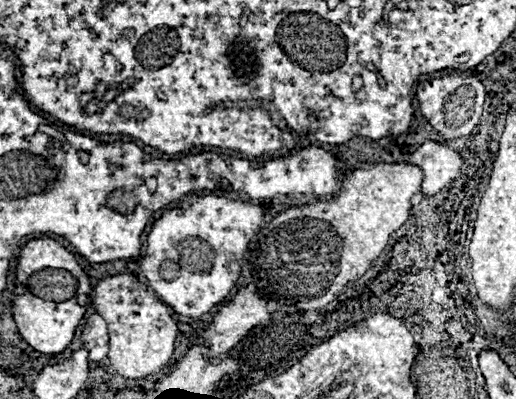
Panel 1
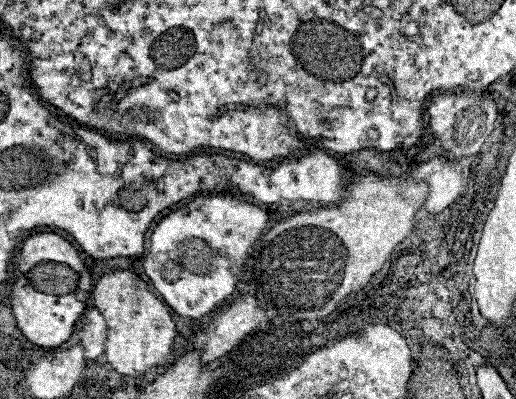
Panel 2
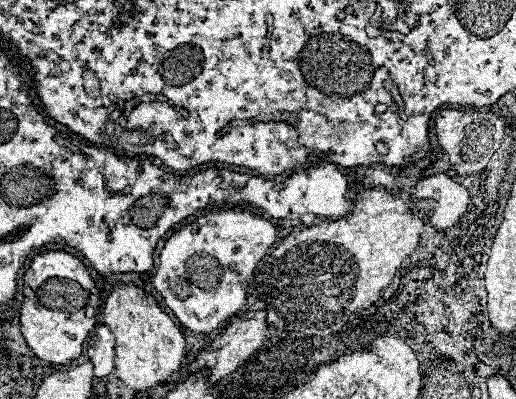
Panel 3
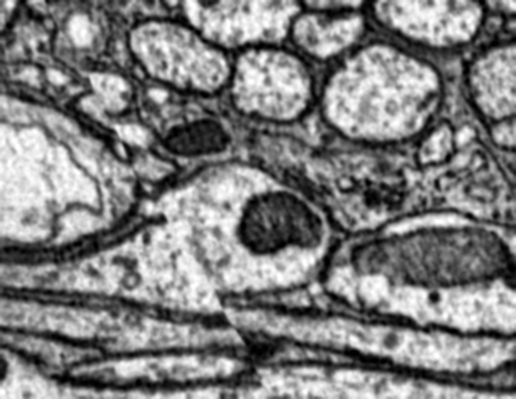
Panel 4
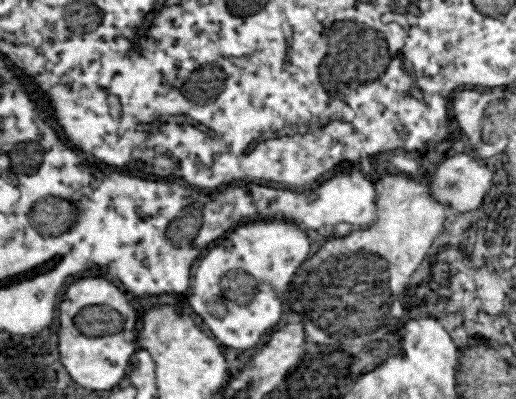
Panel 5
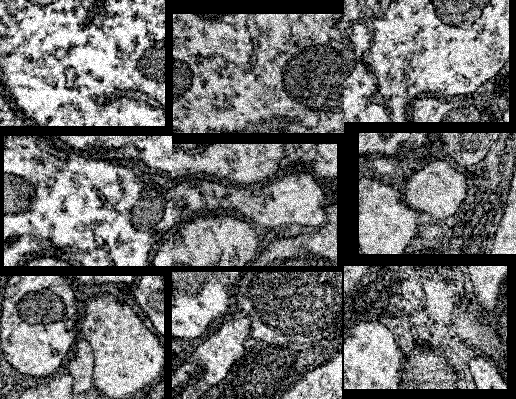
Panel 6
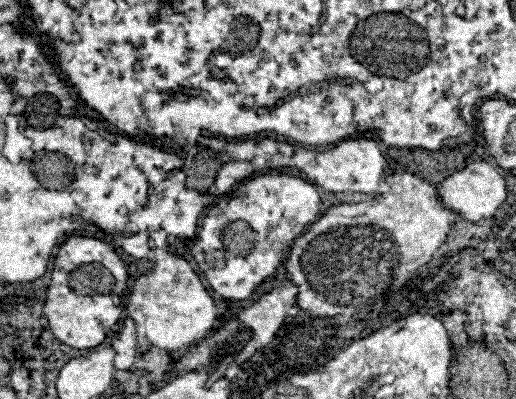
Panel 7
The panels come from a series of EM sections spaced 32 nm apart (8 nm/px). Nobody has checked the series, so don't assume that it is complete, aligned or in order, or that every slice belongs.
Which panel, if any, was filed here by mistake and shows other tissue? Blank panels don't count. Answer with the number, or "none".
4

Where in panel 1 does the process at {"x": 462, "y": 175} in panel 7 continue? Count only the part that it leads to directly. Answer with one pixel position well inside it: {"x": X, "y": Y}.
{"x": 442, "y": 164}

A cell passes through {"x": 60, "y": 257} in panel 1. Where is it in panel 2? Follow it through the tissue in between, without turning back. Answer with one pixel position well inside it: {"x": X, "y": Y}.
{"x": 51, "y": 248}

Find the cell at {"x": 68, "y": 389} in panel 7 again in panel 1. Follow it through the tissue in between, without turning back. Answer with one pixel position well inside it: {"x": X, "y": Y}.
{"x": 58, "y": 384}

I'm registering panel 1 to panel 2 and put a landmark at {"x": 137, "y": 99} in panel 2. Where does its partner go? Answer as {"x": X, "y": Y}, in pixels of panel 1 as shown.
{"x": 125, "y": 100}

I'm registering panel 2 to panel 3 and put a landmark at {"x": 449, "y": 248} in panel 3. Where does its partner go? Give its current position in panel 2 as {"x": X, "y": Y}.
{"x": 439, "y": 234}

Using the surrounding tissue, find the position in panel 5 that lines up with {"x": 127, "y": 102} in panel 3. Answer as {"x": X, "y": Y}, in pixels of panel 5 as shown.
{"x": 152, "y": 125}

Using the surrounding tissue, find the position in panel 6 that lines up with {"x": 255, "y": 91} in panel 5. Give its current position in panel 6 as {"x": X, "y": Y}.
{"x": 220, "y": 91}

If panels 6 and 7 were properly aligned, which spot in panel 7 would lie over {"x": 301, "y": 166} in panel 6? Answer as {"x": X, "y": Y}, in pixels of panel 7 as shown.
{"x": 368, "y": 134}

